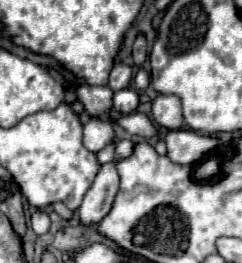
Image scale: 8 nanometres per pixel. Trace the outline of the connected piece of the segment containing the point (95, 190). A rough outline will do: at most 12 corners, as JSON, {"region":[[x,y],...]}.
{"region":[[102,164],[78,208],[84,226],[98,224],[118,192],[116,164]]}

